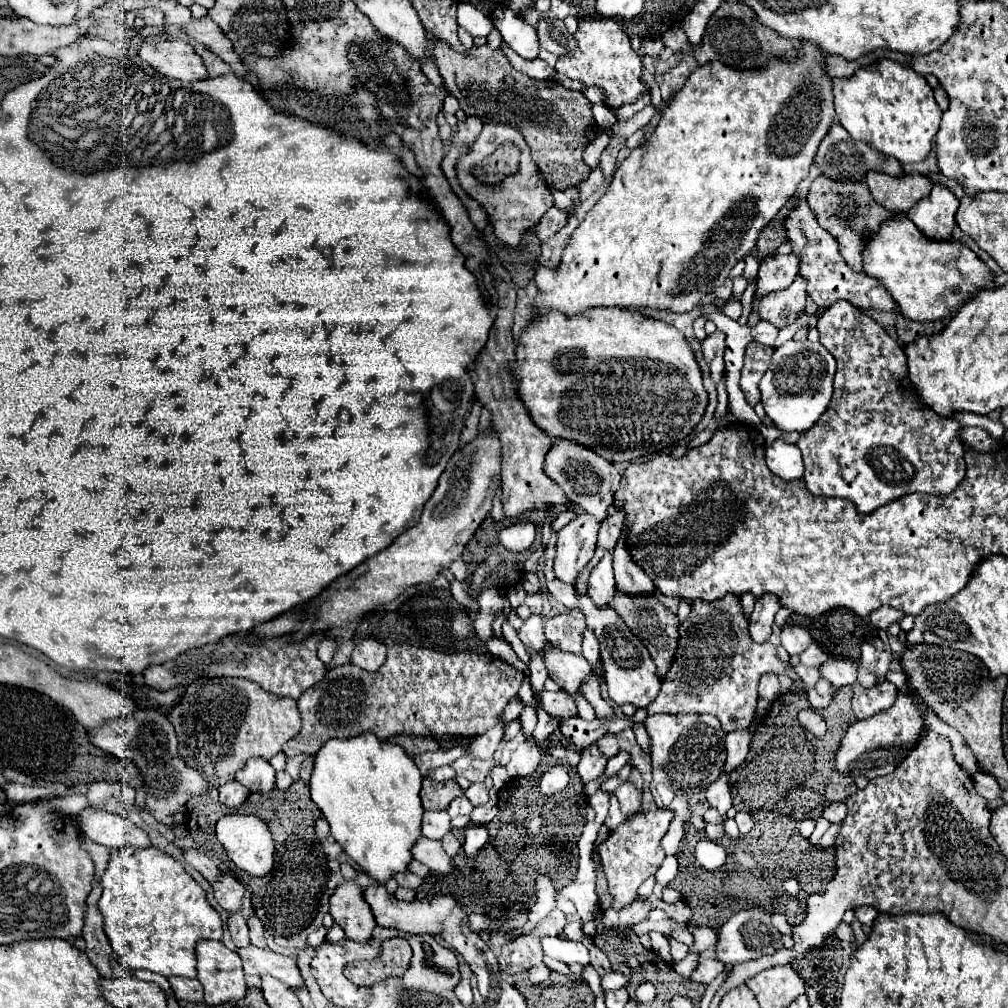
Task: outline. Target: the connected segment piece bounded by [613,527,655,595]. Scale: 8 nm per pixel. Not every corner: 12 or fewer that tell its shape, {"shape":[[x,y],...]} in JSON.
{"shape":[[623,527],[613,559],[617,589],[653,593],[649,575],[633,561]]}

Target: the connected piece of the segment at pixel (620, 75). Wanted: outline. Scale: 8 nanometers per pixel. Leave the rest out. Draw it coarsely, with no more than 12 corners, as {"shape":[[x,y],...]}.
{"shape":[[581,21],[557,73],[601,87],[611,109],[649,91],[619,23]]}

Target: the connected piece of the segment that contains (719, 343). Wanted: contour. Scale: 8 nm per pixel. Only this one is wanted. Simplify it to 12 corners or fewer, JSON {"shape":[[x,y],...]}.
{"shape":[[721,331],[701,341],[701,351],[715,385],[723,379],[725,335]]}

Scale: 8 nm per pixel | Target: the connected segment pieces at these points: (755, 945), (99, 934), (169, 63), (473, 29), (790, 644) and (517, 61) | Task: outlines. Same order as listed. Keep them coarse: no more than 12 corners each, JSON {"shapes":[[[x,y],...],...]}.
{"shapes":[[[763,909],[733,915],[715,957],[727,967],[771,955],[781,933]],[[87,907],[85,953],[103,977],[131,975],[117,961],[97,907]],[[183,41],[141,43],[139,57],[185,83],[209,79]],[[469,3],[457,11],[459,27],[473,37],[487,37],[493,29],[489,17]],[[783,625],[781,643],[789,655],[801,655],[813,643],[807,629]],[[505,41],[499,51],[507,57],[515,71],[533,79],[553,79],[543,59],[523,59]]]}

